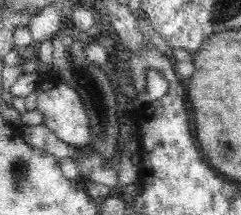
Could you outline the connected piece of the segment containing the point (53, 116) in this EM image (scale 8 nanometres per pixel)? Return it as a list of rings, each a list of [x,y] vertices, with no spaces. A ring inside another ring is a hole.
[[[62,80],[38,83],[37,108],[44,117],[44,125],[68,145],[89,147],[92,143],[88,116],[80,94]]]

